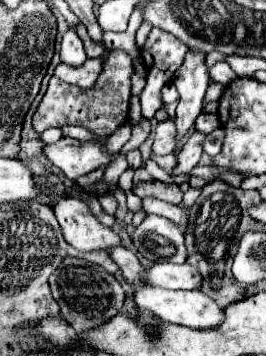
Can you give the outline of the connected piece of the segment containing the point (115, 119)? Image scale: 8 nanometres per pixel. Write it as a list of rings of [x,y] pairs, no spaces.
[[[119,49],[109,53],[109,59],[103,65],[103,71],[93,89],[83,91],[81,87],[63,83],[57,77],[51,77],[47,93],[43,95],[41,105],[33,115],[33,129],[43,133],[49,127],[65,127],[65,125],[81,125],[93,131],[99,139],[109,137],[115,129],[127,121],[129,113],[129,97],[131,97],[131,75],[133,75],[133,59]]]

